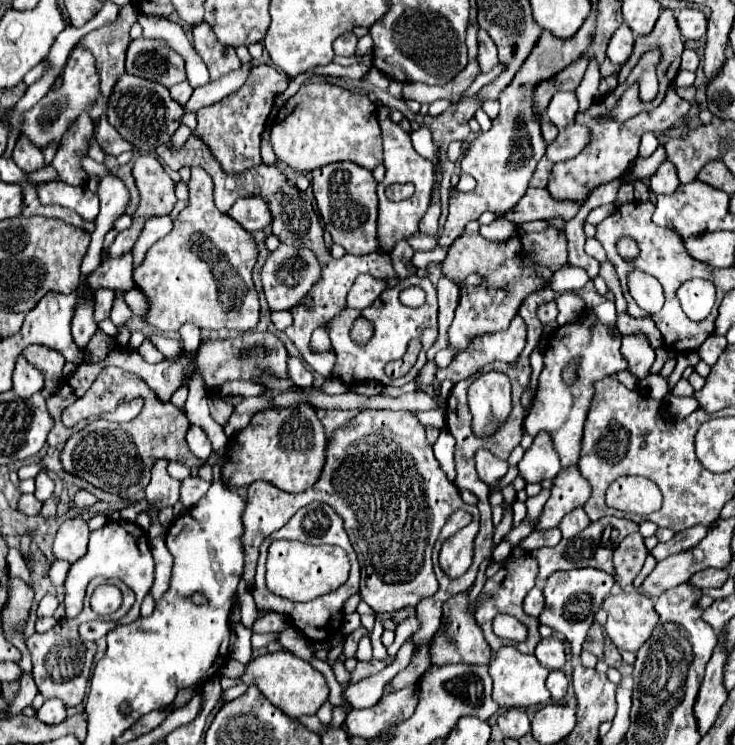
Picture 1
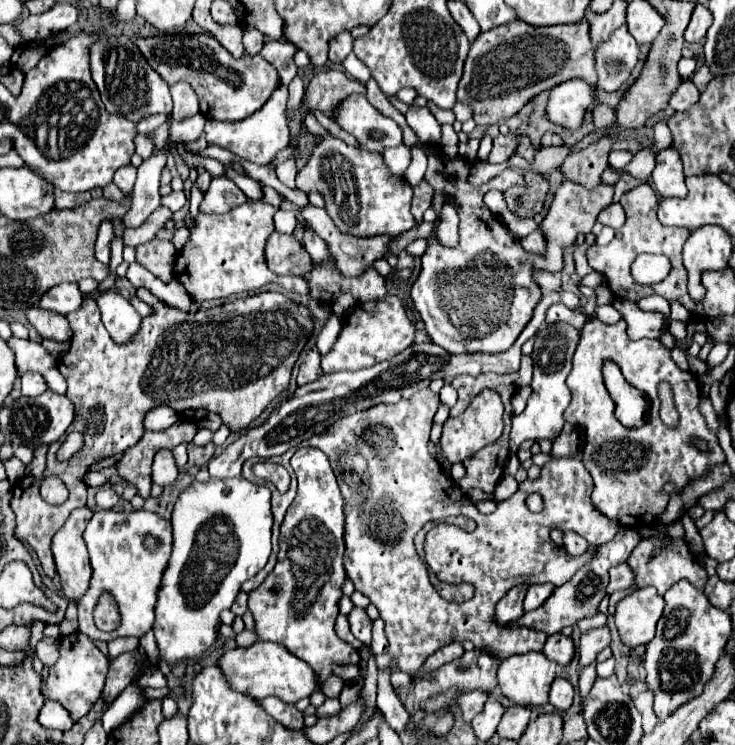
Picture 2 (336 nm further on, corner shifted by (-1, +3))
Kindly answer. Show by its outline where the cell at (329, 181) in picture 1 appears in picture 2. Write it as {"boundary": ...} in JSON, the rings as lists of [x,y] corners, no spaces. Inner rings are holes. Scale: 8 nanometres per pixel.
{"boundary":[[[313,114],[305,118],[305,126],[321,140],[307,164],[297,174],[297,188],[305,192],[319,192],[325,200],[327,214],[343,234],[367,238],[379,234],[401,234],[413,228],[415,222],[409,212],[413,188],[407,184],[407,180],[391,176],[381,160],[381,154],[357,150],[347,146],[343,140],[333,138]]]}

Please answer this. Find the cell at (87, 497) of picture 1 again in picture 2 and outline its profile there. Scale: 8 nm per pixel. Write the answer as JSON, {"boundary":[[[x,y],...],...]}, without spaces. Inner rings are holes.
{"boundary":[[[101,488],[101,490],[97,490],[97,494],[95,494],[95,502],[97,502],[99,508],[109,510],[109,508],[115,508],[115,506],[117,506],[119,496],[117,496],[111,488]]]}

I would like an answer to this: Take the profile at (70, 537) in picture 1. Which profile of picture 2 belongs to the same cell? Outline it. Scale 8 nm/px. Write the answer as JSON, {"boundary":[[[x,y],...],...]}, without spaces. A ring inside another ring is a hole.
{"boundary":[[[77,508],[71,512],[63,528],[53,536],[51,544],[63,594],[73,600],[79,600],[79,596],[83,596],[91,580],[89,554],[81,536],[91,516],[93,512],[89,508]]]}

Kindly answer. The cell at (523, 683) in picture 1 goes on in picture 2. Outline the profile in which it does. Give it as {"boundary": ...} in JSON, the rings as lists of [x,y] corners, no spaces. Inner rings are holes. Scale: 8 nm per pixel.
{"boundary":[[[527,652],[527,654],[515,654],[511,658],[505,658],[497,670],[497,682],[501,688],[501,694],[509,698],[513,704],[521,706],[541,706],[549,700],[549,686],[557,676],[557,664],[547,660],[543,652]]]}

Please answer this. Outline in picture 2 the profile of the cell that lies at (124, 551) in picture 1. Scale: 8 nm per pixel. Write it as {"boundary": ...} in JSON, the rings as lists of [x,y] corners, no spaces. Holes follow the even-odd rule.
{"boundary":[[[101,510],[95,512],[89,520],[83,540],[89,548],[91,556],[91,568],[93,578],[85,592],[85,596],[79,598],[77,610],[79,610],[79,632],[91,636],[91,640],[111,642],[119,636],[137,636],[141,638],[147,630],[153,628],[155,618],[155,604],[157,604],[157,592],[161,588],[163,572],[167,570],[167,562],[173,550],[173,538],[171,538],[171,522],[145,510],[133,510],[133,512],[115,512],[115,510]],[[153,534],[161,540],[161,548],[155,552],[145,550],[143,536]],[[109,590],[121,612],[121,626],[115,632],[101,632],[93,624],[93,608],[97,602],[97,596]]]}

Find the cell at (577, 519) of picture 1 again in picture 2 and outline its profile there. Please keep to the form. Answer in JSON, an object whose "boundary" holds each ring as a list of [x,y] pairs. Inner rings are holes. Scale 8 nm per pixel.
{"boundary":[[[565,532],[565,534],[563,534],[563,548],[565,548],[571,556],[579,556],[579,554],[583,554],[583,552],[589,548],[589,544],[587,544],[587,540],[585,540],[583,536],[579,536],[577,532]]]}

